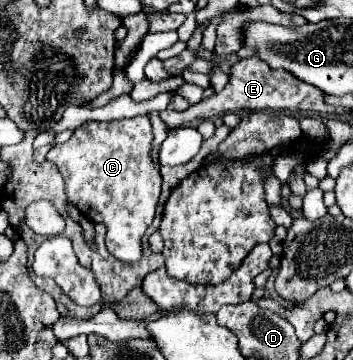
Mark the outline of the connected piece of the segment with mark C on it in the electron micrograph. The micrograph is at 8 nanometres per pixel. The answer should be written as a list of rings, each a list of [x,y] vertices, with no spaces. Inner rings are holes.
[[[135,116],[115,122],[85,122],[67,142],[55,144],[47,154],[65,180],[69,202],[89,220],[107,226],[107,250],[121,262],[141,260],[141,238],[155,216],[161,174],[151,158],[151,144],[149,118]]]

